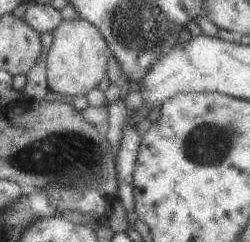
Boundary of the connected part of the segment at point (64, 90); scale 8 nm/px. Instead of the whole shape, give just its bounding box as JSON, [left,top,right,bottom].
[46,16,110,99]

